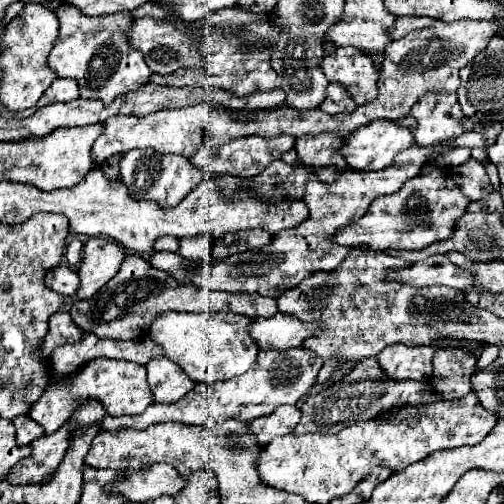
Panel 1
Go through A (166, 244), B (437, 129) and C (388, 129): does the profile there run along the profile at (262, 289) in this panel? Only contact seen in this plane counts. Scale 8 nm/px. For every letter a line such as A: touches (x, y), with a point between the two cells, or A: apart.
A: touches (166, 251)
B: touches (437, 143)
C: touches (383, 168)

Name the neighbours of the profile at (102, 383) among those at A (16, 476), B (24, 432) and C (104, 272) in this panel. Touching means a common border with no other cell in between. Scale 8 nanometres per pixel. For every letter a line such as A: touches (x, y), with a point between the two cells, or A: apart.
A: touches (56, 429)
B: touches (37, 423)
C: apart

